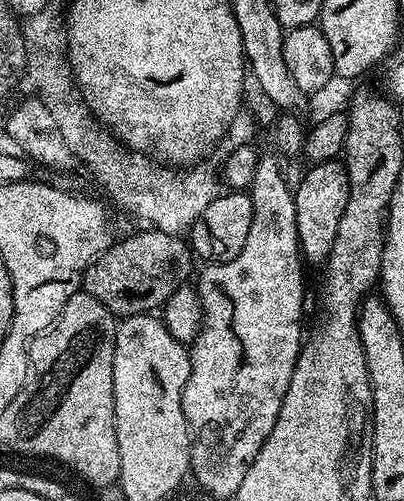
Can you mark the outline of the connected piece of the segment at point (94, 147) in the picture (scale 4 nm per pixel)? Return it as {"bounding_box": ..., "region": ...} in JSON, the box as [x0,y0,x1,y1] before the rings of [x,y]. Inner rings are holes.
{"bounding_box":[28,17,221,234],"region":[[[40,17],[36,25],[28,25],[28,41],[36,45],[36,53],[32,53],[32,69],[56,69],[56,73],[48,73],[48,77],[40,73],[40,77],[36,77],[36,85],[40,85],[38,99],[46,105],[64,130],[66,147],[79,164],[81,161],[92,172],[93,179],[126,212],[145,221],[145,226],[160,229],[164,233],[187,234],[202,211],[206,211],[206,207],[210,207],[210,203],[214,203],[214,199],[221,195],[221,182],[217,178],[216,182],[206,170],[196,169],[200,167],[192,167],[187,171],[176,167],[161,167],[148,154],[137,153],[122,144],[97,121],[76,87],[66,49],[56,49],[56,45],[66,45],[66,37],[56,37],[56,19]]]}

